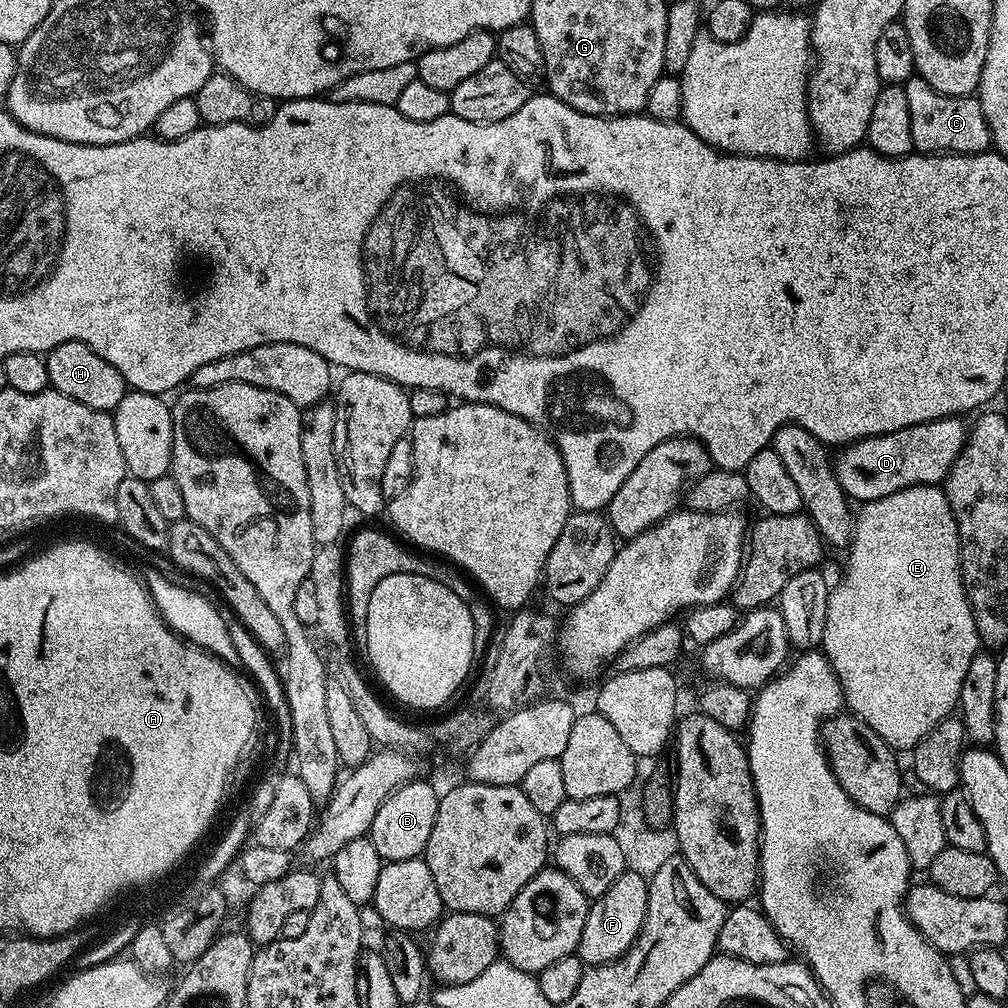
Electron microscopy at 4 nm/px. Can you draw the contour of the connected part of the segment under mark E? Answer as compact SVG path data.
M919 484L910 486L906 490L898 490L886 498L867 501L859 509L854 520L852 543L847 549L848 565L844 568L844 577L840 585L833 587L828 593L828 609L826 610L826 626L822 651L830 662L834 674L844 691L844 702L847 711L861 720L870 730L878 734L879 738L897 753L915 748L932 729L944 719L953 715L954 709L960 702L962 682L966 678L966 670L970 670L970 662L978 655L982 648L982 641L968 595L964 589L964 575L960 572L960 535L954 514L950 510L950 502L944 497L943 487L934 484Z

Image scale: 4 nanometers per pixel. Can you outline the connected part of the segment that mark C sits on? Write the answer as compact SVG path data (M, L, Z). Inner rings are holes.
M913 74L903 85L906 102L910 102L910 134L912 146L920 154L971 154L987 152L992 144L990 126L986 122L986 114L982 114L982 106L975 95L951 96L934 90L918 74Z

